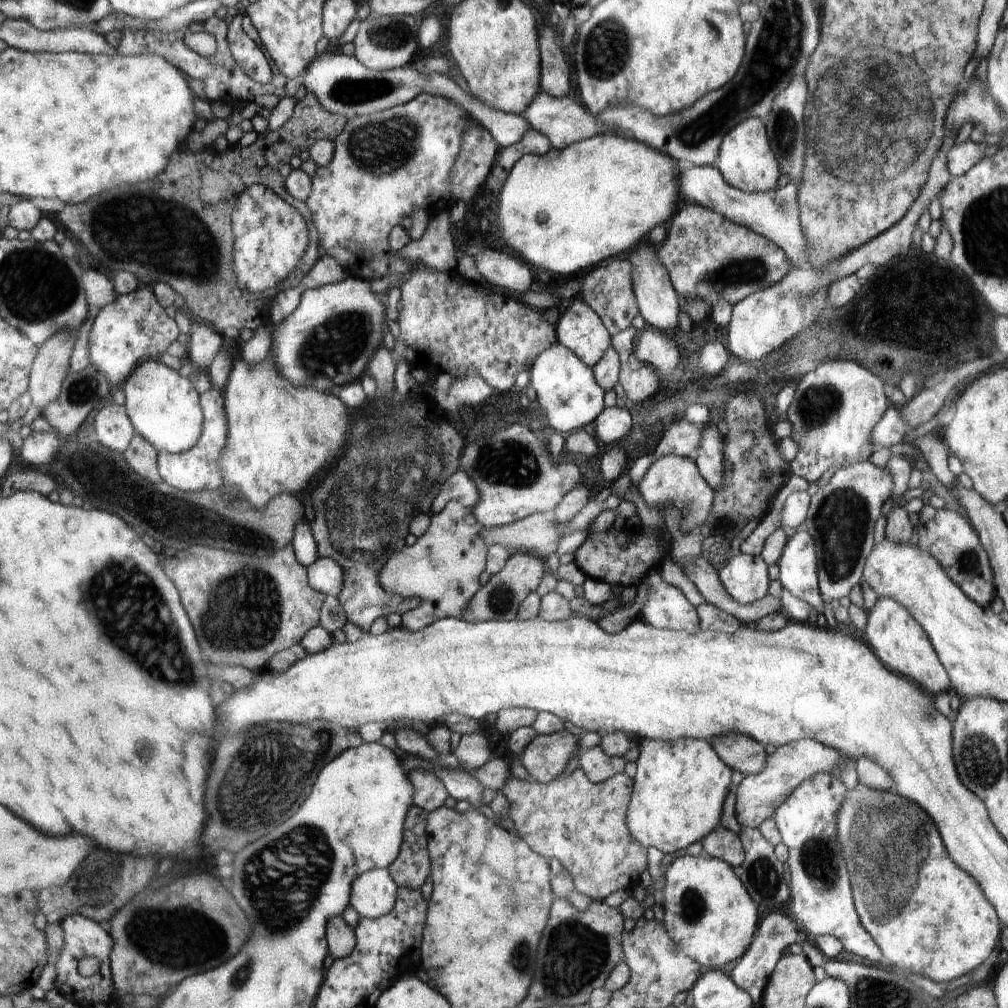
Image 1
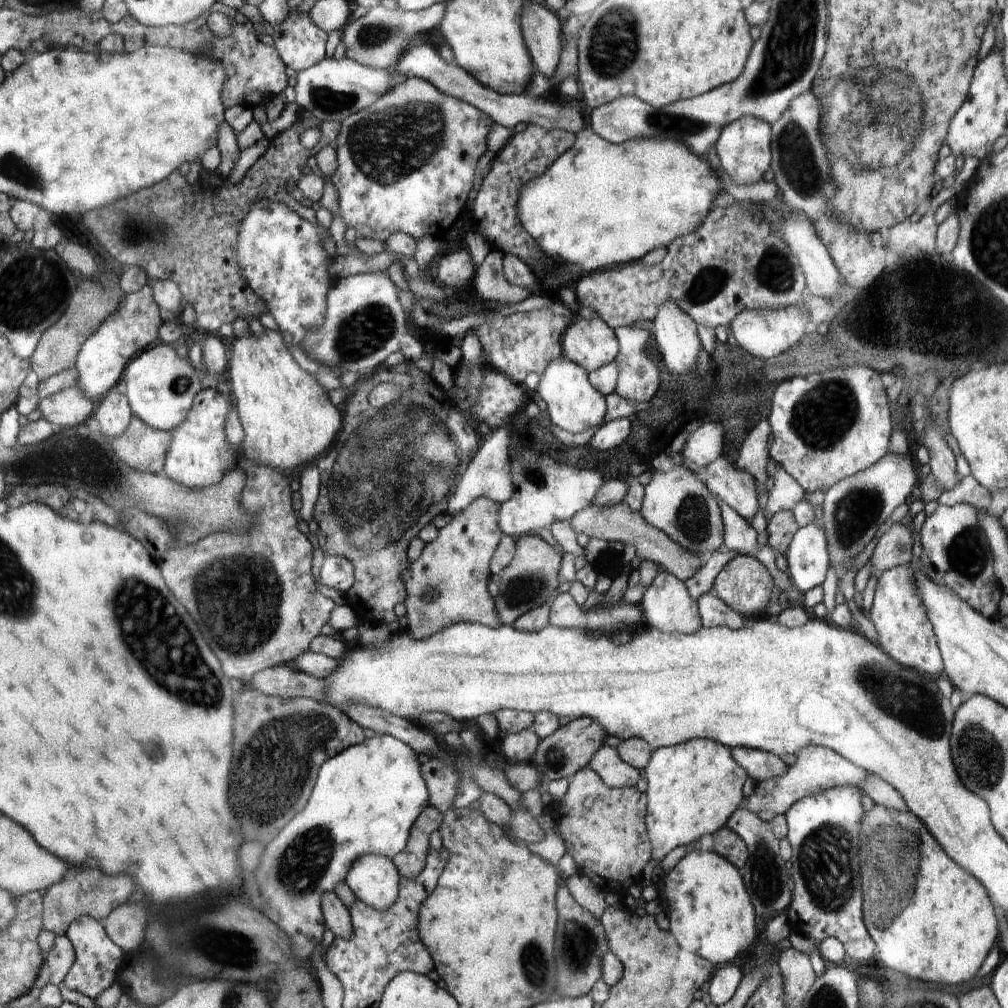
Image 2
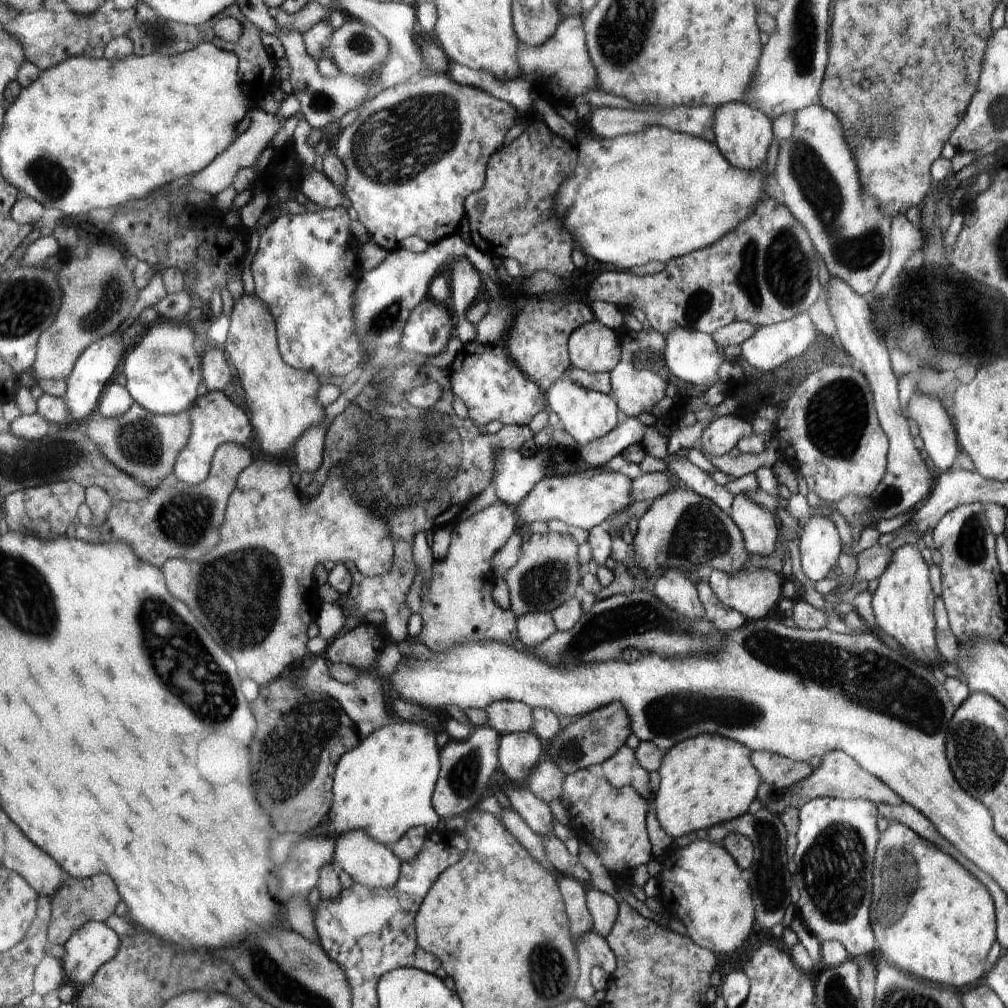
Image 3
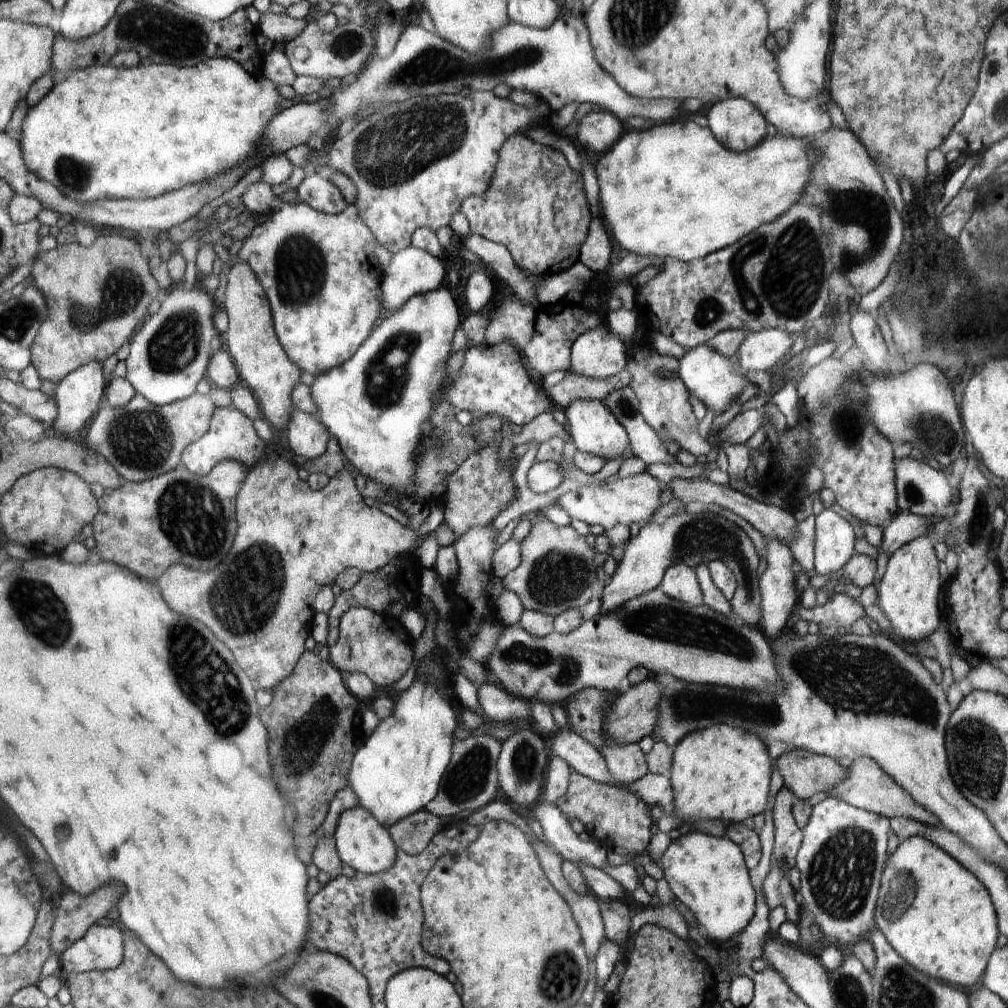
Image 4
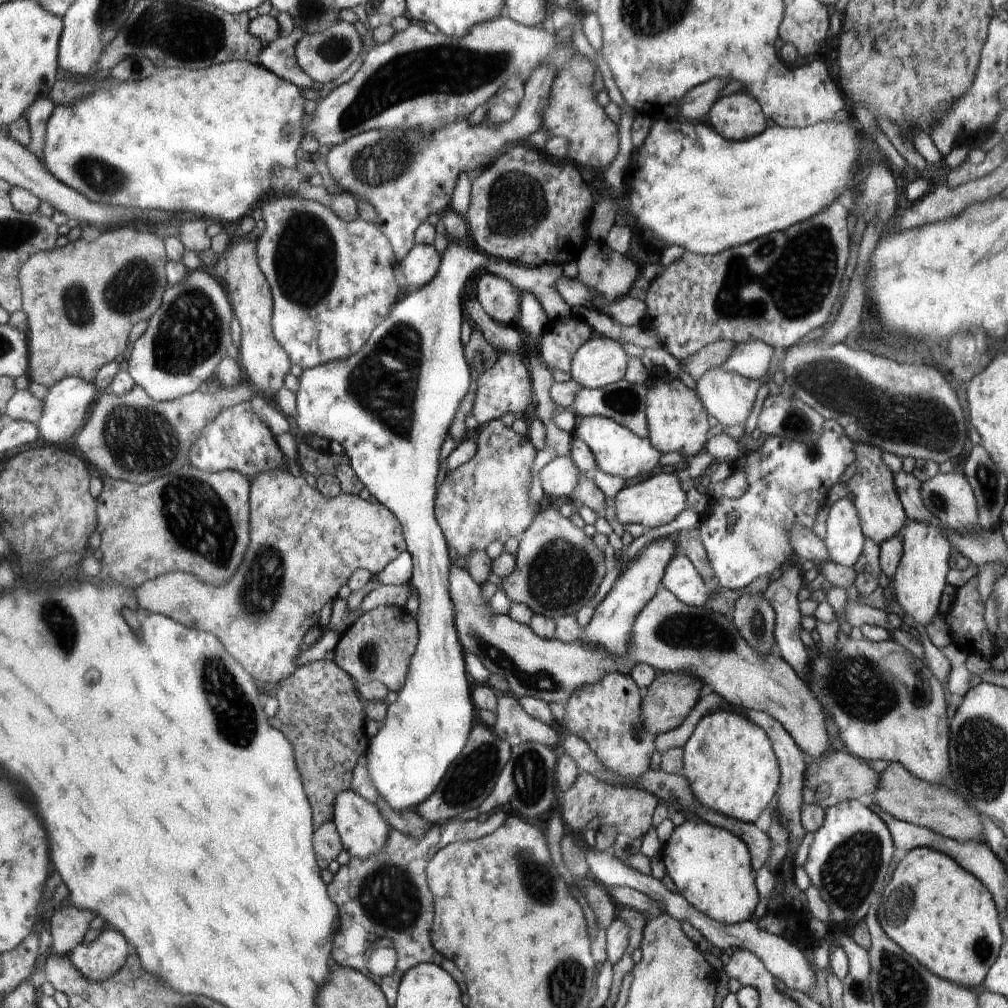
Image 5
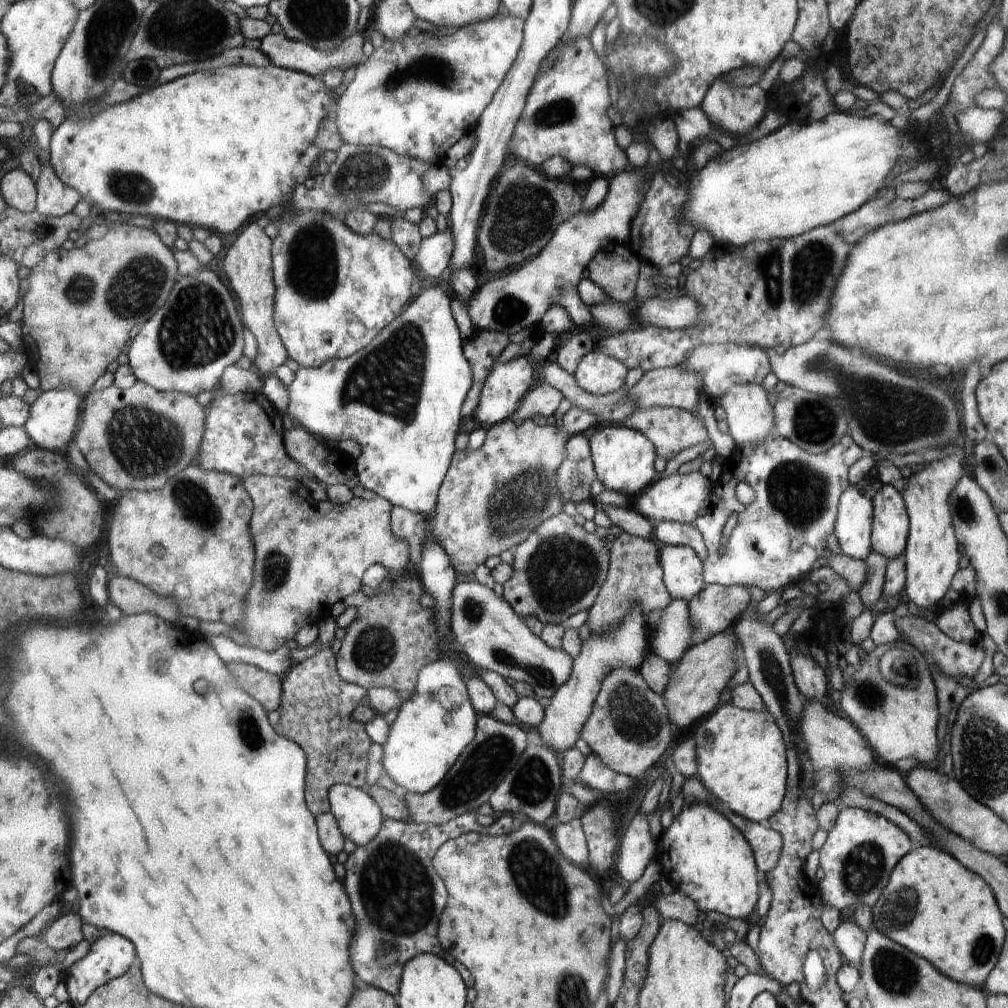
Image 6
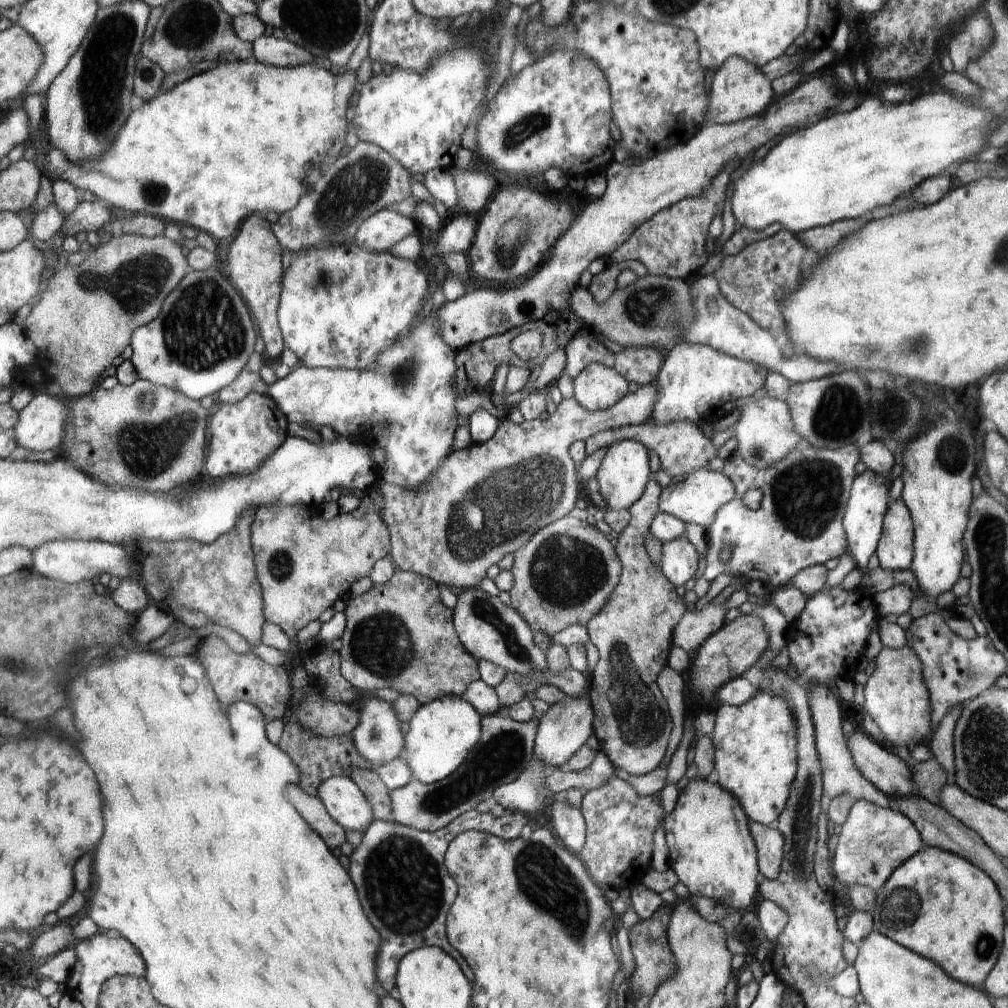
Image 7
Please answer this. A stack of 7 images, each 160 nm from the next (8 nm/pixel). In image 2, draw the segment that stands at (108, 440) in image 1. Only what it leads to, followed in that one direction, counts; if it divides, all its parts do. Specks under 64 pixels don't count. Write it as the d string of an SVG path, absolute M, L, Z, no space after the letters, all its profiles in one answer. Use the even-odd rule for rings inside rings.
M114 388L99 401L94 415L101 424L102 432L112 440L128 430L136 414L127 393L122 394Z

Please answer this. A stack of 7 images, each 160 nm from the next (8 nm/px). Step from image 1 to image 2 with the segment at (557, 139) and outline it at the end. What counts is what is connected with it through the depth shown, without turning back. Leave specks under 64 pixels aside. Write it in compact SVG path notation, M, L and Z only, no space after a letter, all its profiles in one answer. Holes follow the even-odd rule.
M424 44L412 45L408 47L399 60L399 68L396 67L394 72L399 73L406 79L408 77L418 77L431 81L436 88L441 89L443 93L450 96L461 98L463 101L475 105L482 112L490 115L492 120L498 121L498 124L506 128L514 129L520 122L528 122L532 125L538 125L545 129L562 129L576 134L584 127L584 120L578 109L569 106L567 98L560 98L558 95L548 97L533 97L524 93L519 95L505 95L493 91L483 84L480 84L473 76L470 76L456 62L446 62L434 50L434 47Z

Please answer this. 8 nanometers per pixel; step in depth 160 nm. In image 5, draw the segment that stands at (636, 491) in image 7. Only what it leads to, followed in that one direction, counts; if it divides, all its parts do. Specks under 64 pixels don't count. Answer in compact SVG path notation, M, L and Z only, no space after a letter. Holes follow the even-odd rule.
M594 415L593 417L581 417L578 428L574 428L573 437L582 439L592 450L599 470L620 476L625 480L647 474L650 476L660 464L661 452L654 448L652 442L646 437L639 437L625 425L618 424L609 418Z

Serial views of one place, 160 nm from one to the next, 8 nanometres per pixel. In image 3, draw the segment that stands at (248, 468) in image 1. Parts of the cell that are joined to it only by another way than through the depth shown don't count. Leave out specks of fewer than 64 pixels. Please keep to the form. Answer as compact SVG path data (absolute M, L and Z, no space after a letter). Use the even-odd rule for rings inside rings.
M244 293L240 300L234 301L229 321L228 339L221 348L240 376L246 412L250 412L262 451L274 458L282 457L286 448L296 444L310 428L326 420L325 409L316 402L320 381L312 372L286 364L278 349L276 321L256 295Z

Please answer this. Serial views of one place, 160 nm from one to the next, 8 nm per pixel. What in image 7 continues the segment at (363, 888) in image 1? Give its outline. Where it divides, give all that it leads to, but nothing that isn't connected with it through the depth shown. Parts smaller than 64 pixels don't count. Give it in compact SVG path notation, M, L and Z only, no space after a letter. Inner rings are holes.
M334 775L317 792L328 814L345 830L365 830L372 823L373 807L361 787L346 775Z

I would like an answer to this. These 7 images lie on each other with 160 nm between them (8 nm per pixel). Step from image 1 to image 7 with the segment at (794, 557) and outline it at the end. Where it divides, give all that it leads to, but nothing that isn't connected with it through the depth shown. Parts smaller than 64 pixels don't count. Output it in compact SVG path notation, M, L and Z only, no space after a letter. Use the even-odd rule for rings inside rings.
M866 469L863 474L859 474L854 480L853 492L850 495L848 508L844 516L844 529L849 541L848 552L856 562L857 568L866 570L868 560L881 542L884 536L885 516L889 510L888 486L884 482L884 475Z

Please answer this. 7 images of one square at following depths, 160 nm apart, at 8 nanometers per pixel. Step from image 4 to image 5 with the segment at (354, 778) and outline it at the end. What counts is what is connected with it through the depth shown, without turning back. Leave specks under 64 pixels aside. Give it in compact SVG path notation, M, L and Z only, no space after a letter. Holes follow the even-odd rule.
M450 240L443 256L444 258L442 259L442 264L440 270L437 272L436 278L432 279L428 284L425 284L424 287L409 289L407 295L403 296L402 300L399 300L397 306L393 308L393 312L378 324L376 330L372 332L368 342L366 342L360 351L355 352L352 356L349 356L348 359L333 360L318 365L317 367L306 369L301 376L299 376L299 387L295 392L297 410L295 418L298 428L304 432L306 437L315 435L323 439L326 438L328 442L338 442L338 444L346 448L351 467L366 487L366 490L369 490L370 494L378 500L378 503L386 505L394 512L397 519L401 521L405 543L408 545L408 551L413 560L413 575L410 585L419 594L419 610L416 616L417 627L419 628L419 639L412 656L412 662L409 664L408 678L405 680L402 690L398 693L397 700L394 703L388 703L384 722L382 726L379 727L378 732L371 738L370 750L367 752L370 772L373 776L374 784L377 786L380 799L386 800L386 802L396 810L415 808L416 805L424 803L425 800L437 790L440 780L444 778L444 774L446 774L448 770L448 766L452 764L453 760L458 758L458 755L462 752L464 746L466 746L472 730L472 724L474 724L474 706L472 706L472 700L470 700L470 684L468 684L466 666L464 666L463 646L460 646L461 640L458 640L460 634L456 634L457 628L454 628L454 606L452 606L453 600L450 600L450 570L452 560L450 560L450 556L448 556L448 548L446 548L446 546L449 544L446 544L447 540L444 540L445 536L442 536L443 530L440 530L441 525L437 518L434 518L434 494L436 494L436 484L438 484L438 482L436 482L436 480L438 480L436 474L440 472L440 470L438 470L438 468L440 468L440 460L438 460L438 458L440 458L442 442L446 440L448 428L450 428L458 412L460 403L466 396L470 388L470 383L472 382L470 367L468 366L468 362L466 362L466 358L464 358L464 354L462 354L462 342L460 342L460 326L462 326L462 300L460 300L460 294L462 294L462 288L464 288L466 280L468 280L476 270L480 270L480 266L484 266L484 260L486 260L486 258L484 258L484 254L478 254L476 250L472 252L472 248L468 246L468 243L454 240Z

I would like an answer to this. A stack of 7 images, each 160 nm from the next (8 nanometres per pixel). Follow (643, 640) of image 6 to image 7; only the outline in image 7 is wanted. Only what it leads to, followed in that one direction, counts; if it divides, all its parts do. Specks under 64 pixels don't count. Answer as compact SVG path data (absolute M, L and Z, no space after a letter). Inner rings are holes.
M589 684L585 694L577 699L566 697L565 700L554 703L548 712L538 720L536 736L536 750L533 758L541 761L547 769L564 769L574 754L586 745L586 742L594 735L593 719L596 713L593 711L592 702L589 700Z

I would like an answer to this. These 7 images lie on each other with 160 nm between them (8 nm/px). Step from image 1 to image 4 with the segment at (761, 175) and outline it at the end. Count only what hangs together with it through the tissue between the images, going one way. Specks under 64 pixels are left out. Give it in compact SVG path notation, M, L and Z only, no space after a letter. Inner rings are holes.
M745 98L718 100L704 113L718 142L733 151L753 149L767 137L765 115Z

